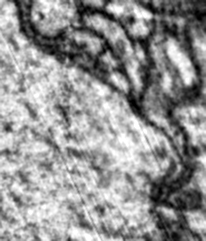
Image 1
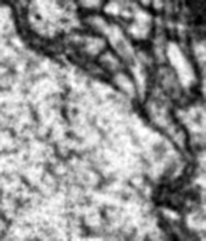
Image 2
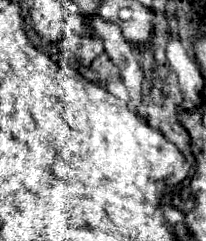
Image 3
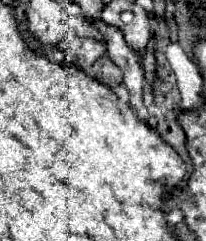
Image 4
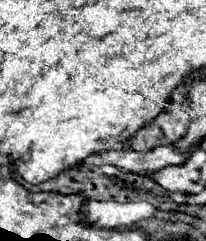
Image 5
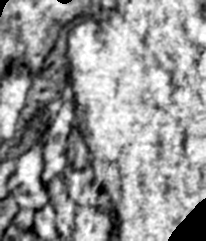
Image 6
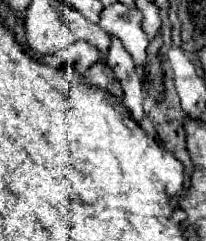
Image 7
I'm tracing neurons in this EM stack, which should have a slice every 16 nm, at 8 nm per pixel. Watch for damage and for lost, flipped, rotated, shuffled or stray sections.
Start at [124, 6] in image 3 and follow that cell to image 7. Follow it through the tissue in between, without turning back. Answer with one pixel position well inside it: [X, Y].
[122, 23]

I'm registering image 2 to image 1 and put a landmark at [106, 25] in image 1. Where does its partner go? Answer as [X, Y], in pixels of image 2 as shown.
[105, 24]

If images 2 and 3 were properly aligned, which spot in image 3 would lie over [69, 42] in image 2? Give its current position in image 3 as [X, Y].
[68, 43]

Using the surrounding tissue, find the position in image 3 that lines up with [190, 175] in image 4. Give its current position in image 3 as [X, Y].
[193, 175]

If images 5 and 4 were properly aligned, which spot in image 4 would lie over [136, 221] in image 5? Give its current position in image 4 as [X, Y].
[188, 58]

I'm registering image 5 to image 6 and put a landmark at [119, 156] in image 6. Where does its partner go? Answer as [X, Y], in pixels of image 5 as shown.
[133, 91]

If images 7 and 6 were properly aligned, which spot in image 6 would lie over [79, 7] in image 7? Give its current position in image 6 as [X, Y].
[54, 228]

